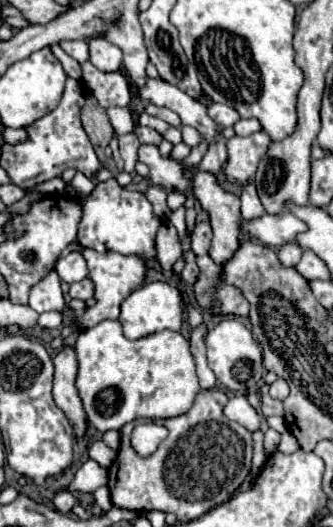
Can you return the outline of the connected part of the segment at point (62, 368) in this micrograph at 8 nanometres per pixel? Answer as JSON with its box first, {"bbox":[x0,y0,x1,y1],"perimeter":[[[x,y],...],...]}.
{"bbox":[53,345,87,439],"perimeter":[[[65,345],[53,359],[55,363],[55,383],[53,383],[53,399],[57,403],[57,407],[63,409],[63,413],[67,415],[67,419],[73,425],[75,437],[81,439],[87,431],[87,413],[83,409],[79,391],[75,387],[75,379],[77,379],[77,357],[73,347]]]}

